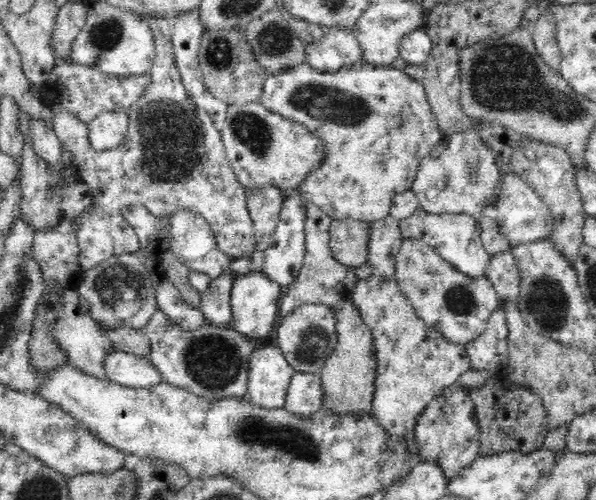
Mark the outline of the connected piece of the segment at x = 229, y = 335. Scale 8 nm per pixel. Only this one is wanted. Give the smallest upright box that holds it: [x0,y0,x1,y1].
[143,307,254,399]

